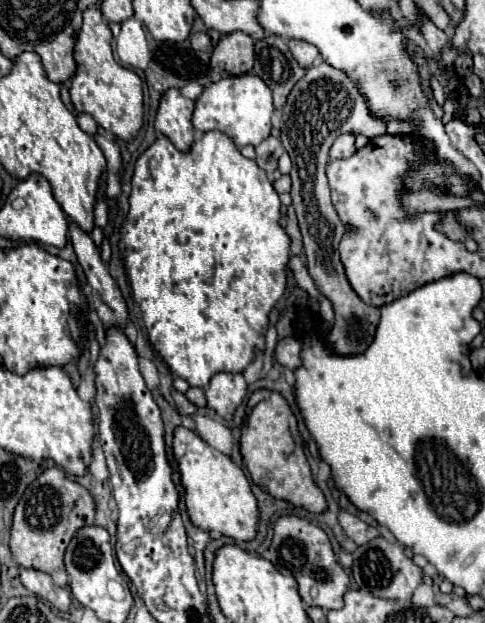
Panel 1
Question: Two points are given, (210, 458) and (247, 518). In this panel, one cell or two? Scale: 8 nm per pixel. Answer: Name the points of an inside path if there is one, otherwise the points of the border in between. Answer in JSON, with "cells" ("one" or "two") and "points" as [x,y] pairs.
{"cells":"one","points":[[219,510]]}

